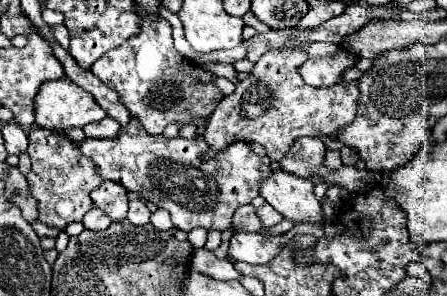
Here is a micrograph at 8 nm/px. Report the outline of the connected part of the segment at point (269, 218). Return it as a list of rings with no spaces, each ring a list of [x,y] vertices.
[[[264,204],[262,208],[256,208],[256,216],[260,218],[260,222],[262,222],[262,226],[264,228],[270,228],[270,226],[274,226],[274,224],[278,224],[282,218],[274,212],[274,208],[270,206],[270,204]]]

